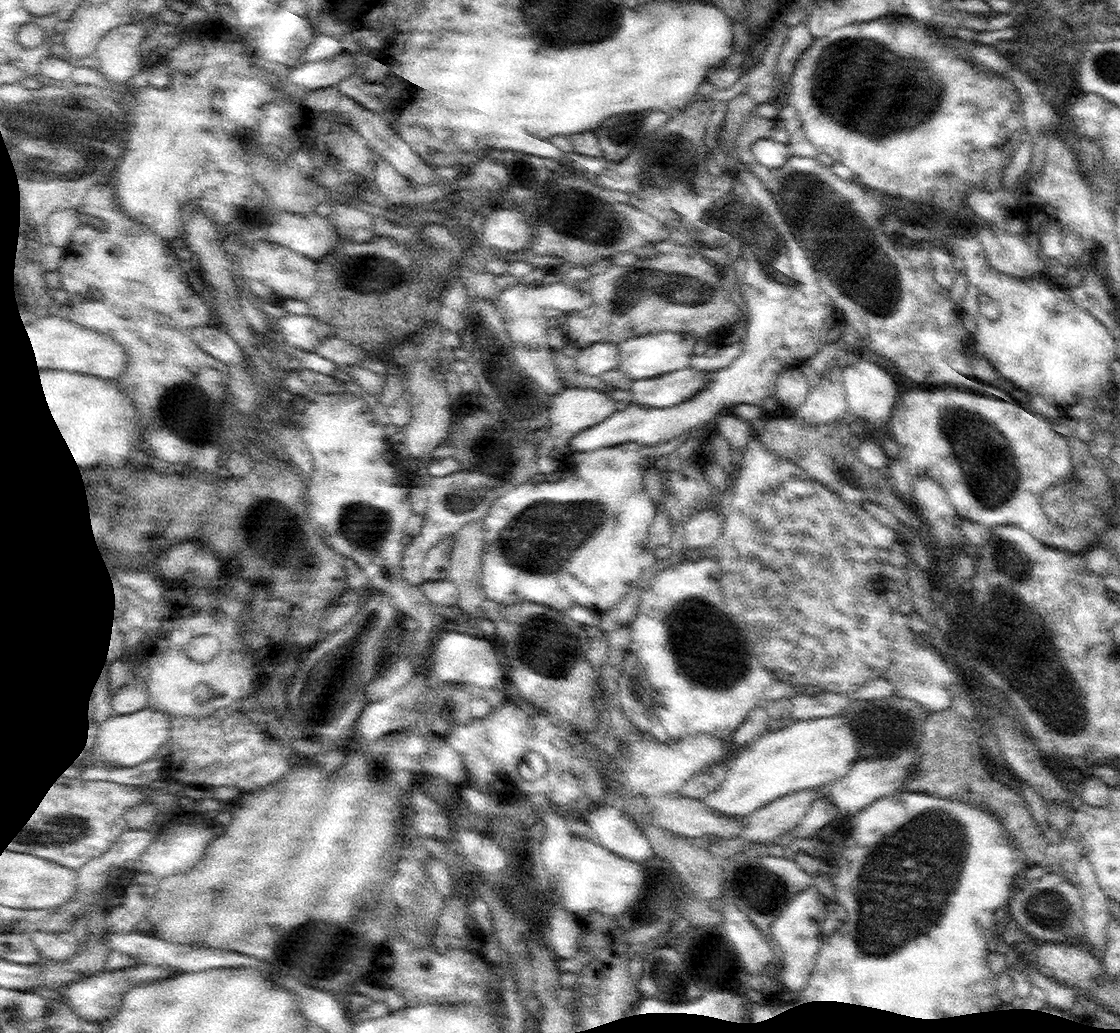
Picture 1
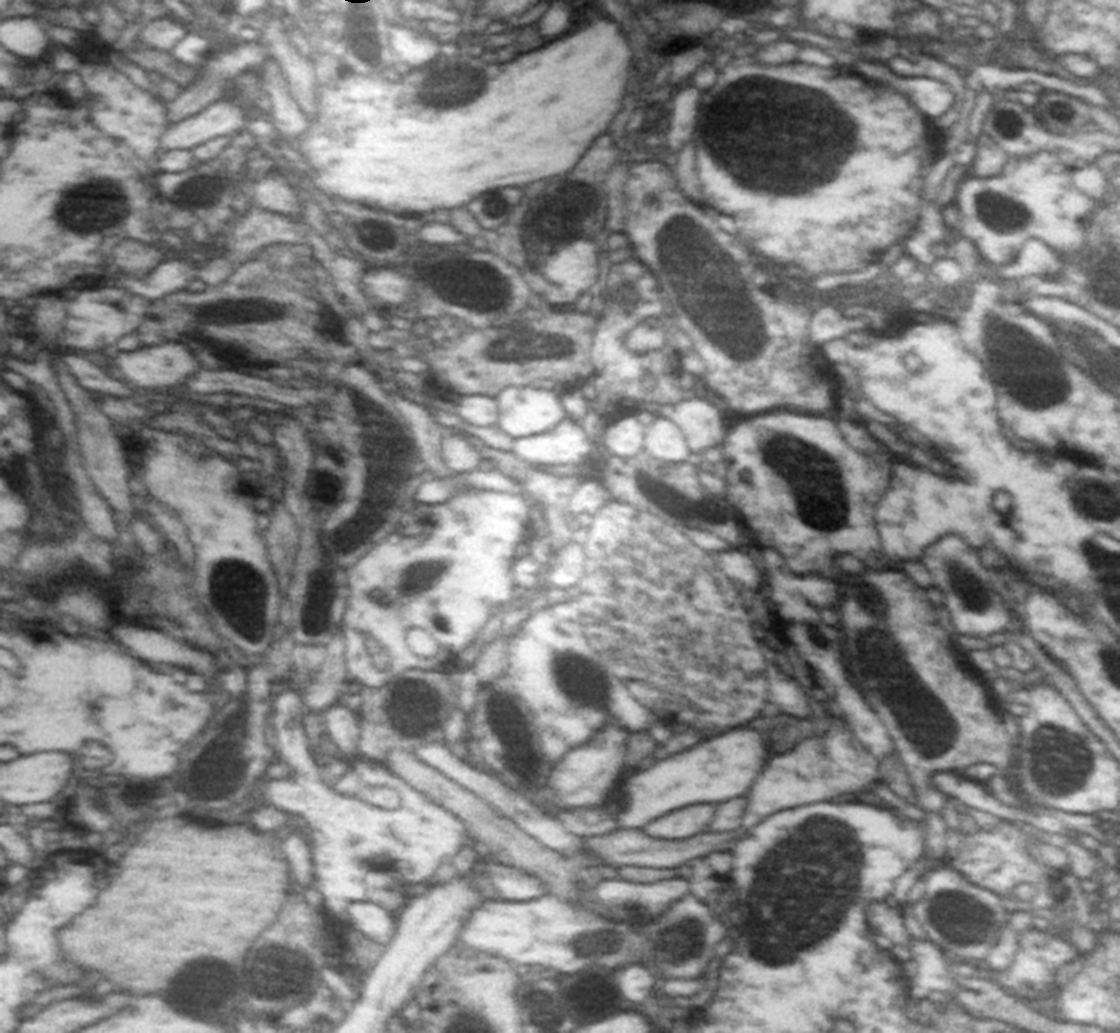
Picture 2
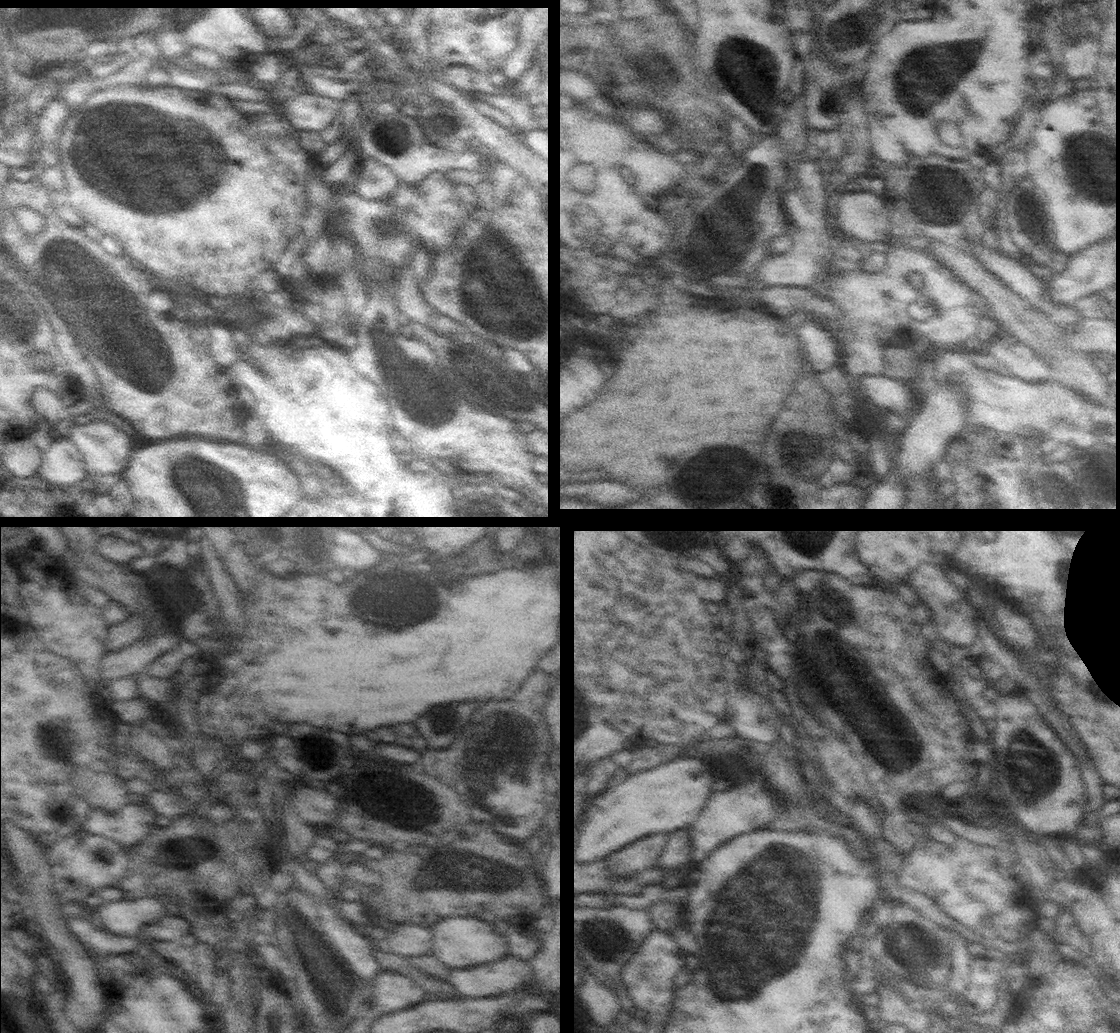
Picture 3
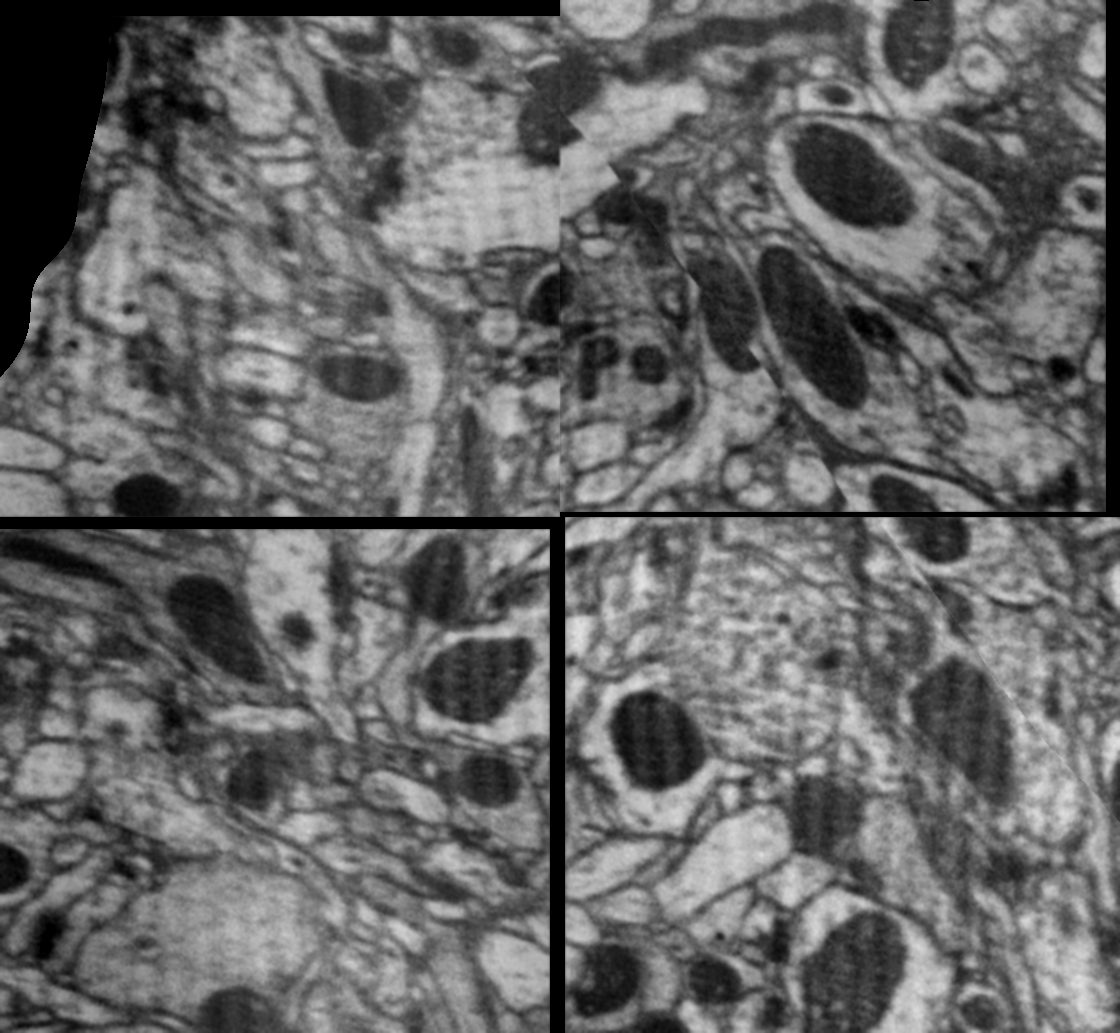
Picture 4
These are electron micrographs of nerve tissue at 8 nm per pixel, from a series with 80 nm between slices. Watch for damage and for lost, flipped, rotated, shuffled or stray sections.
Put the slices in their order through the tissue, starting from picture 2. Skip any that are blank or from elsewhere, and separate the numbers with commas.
2, 3, 1, 4

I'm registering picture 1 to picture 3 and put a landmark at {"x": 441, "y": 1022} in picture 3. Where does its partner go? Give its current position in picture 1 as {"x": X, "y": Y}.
{"x": 629, "y": 432}

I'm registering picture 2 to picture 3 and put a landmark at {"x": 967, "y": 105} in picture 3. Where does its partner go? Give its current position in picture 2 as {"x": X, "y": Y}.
{"x": 444, "y": 616}

